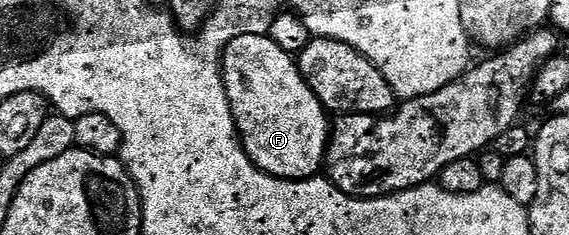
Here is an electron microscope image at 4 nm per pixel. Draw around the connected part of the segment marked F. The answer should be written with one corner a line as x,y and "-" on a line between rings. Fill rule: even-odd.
243,34
228,46
223,75
238,133
253,163
281,180
314,179
327,164
331,116
303,78
298,61
267,34

